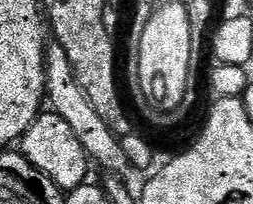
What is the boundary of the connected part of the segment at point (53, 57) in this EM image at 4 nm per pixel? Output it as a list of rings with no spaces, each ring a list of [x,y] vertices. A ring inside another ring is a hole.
[[[56,41],[50,42],[45,52],[45,94],[48,106],[59,117],[63,117],[67,125],[71,125],[75,137],[79,137],[79,145],[83,145],[83,149],[96,166],[98,163],[101,167],[123,169],[129,165],[128,158],[124,155],[121,139],[111,131],[107,121],[103,121],[103,118],[96,113],[91,101],[88,100],[87,93],[76,80],[75,71],[67,59],[67,53]]]

